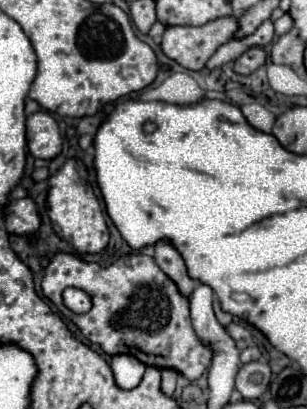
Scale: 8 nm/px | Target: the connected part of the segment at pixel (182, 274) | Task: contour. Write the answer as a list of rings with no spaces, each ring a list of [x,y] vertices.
[[[166,239],[156,243],[156,255],[154,255],[158,267],[162,267],[162,271],[166,271],[166,275],[170,275],[170,279],[174,279],[174,283],[178,283],[178,289],[184,295],[190,295],[190,291],[194,291],[196,283],[194,279],[188,275],[186,265],[182,255],[174,249],[174,245]]]

